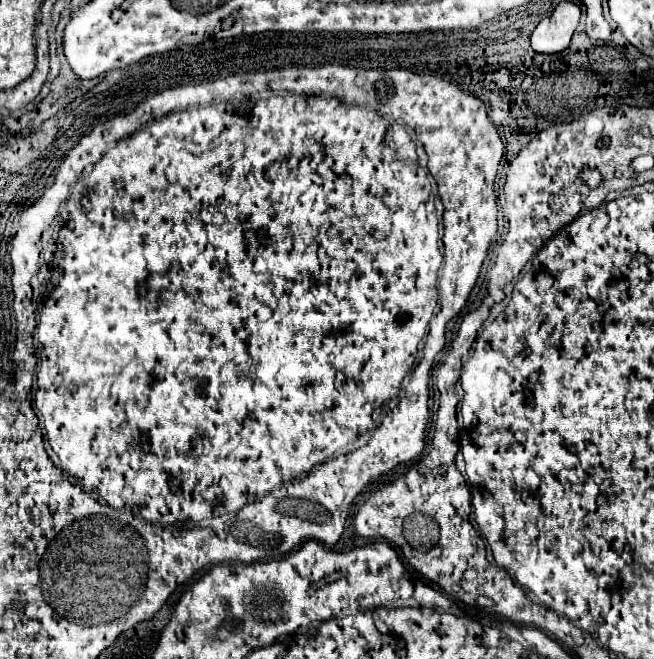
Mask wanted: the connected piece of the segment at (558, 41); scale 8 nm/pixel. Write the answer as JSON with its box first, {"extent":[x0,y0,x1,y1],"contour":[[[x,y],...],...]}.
{"extent":[531,2,579,54],"contour":[[[561,2],[551,16],[539,22],[539,26],[531,34],[531,48],[541,54],[559,54],[563,52],[573,32],[579,24],[579,6],[573,2]]]}

